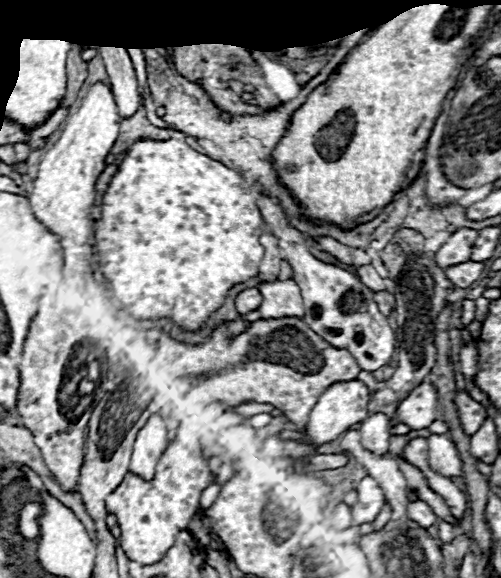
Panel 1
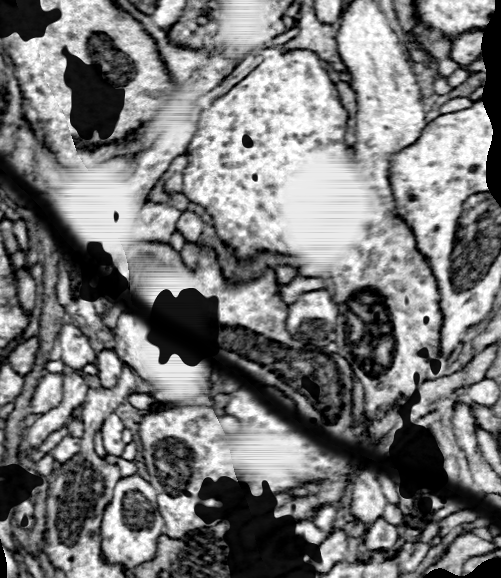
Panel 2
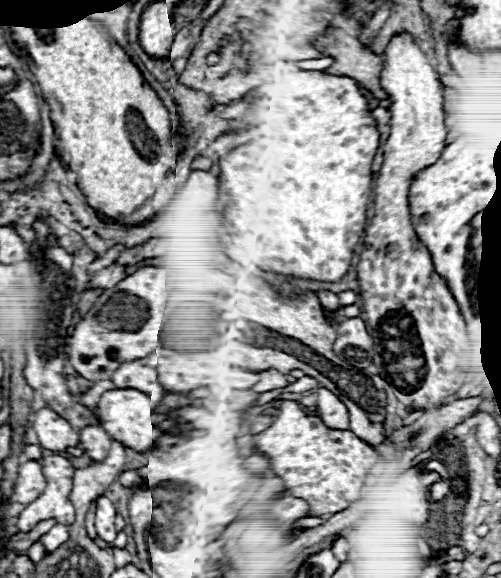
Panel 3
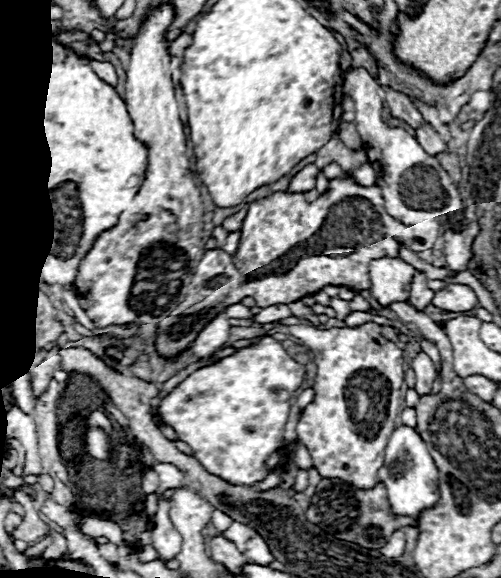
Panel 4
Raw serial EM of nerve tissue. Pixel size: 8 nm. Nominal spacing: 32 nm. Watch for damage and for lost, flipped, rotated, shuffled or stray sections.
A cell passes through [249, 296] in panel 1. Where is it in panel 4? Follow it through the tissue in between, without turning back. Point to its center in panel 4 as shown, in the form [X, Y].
[306, 180]

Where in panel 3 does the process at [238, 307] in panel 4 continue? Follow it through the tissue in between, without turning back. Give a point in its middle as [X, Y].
[303, 385]

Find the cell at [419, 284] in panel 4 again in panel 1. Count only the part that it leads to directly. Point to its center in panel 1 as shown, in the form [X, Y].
[375, 431]

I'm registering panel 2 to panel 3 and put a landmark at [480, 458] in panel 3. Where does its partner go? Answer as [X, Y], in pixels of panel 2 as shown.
[454, 449]

